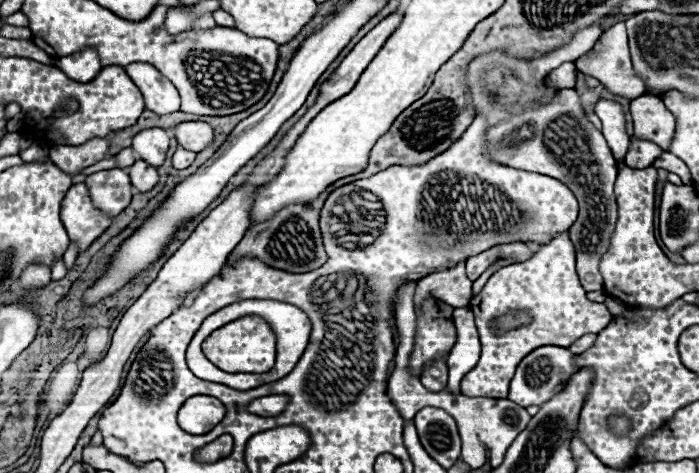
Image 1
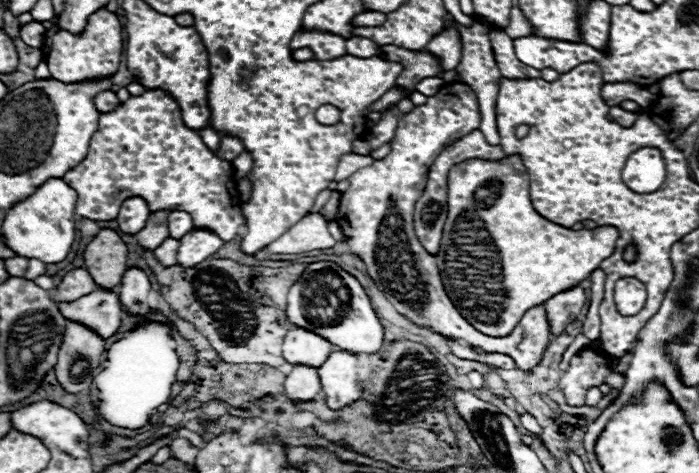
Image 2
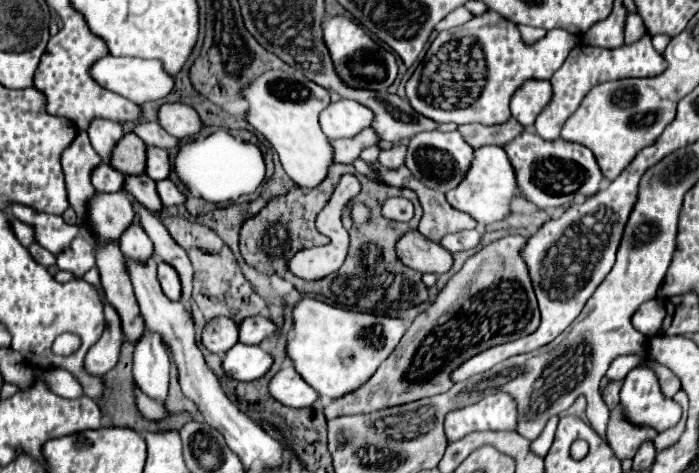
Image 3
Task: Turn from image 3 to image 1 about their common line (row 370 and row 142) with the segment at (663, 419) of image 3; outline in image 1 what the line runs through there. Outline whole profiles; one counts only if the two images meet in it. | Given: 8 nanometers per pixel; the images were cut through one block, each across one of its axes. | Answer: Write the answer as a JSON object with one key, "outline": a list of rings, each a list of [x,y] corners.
{"outline":[[[632,136],[624,164],[630,168],[648,168],[648,166],[652,166],[652,160],[656,160],[662,152],[664,150],[660,146],[656,146],[654,142]]]}

